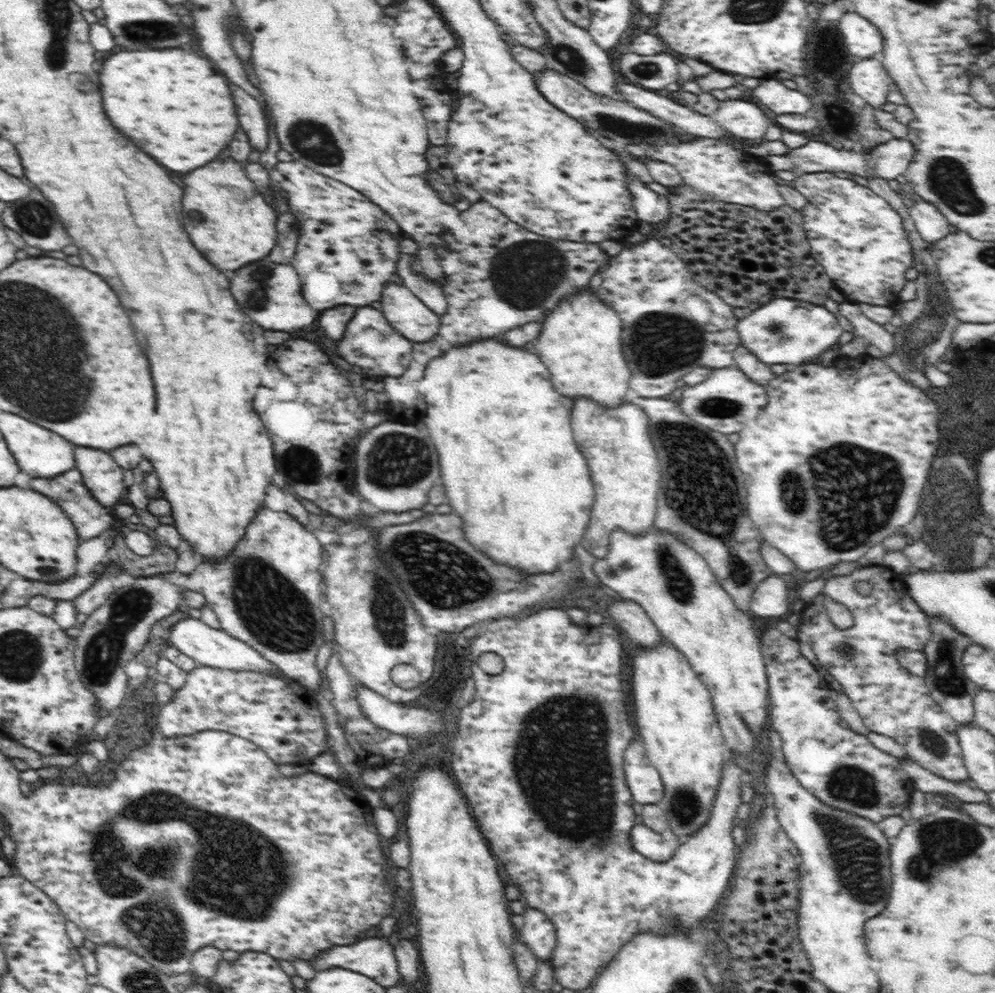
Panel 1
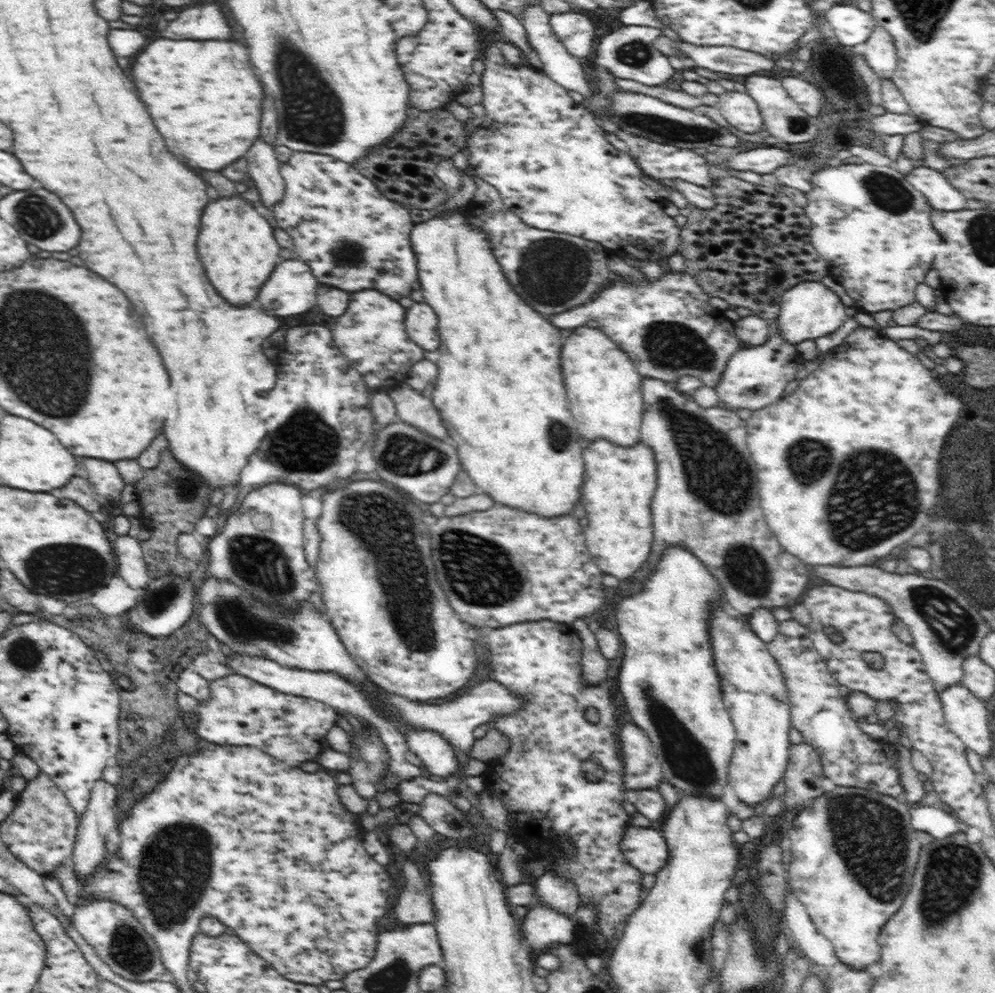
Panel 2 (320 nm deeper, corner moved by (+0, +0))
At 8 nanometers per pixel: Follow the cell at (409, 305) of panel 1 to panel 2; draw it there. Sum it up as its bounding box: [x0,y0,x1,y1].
[406,304,440,356]

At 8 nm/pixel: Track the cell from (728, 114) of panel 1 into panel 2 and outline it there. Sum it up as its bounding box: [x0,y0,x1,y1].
[715,91,764,133]

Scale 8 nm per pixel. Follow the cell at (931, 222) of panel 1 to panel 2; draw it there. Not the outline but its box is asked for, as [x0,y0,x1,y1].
[907,165,967,210]

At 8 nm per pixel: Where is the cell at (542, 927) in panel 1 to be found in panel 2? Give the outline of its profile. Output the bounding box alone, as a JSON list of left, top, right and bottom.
[534,872,580,917]

